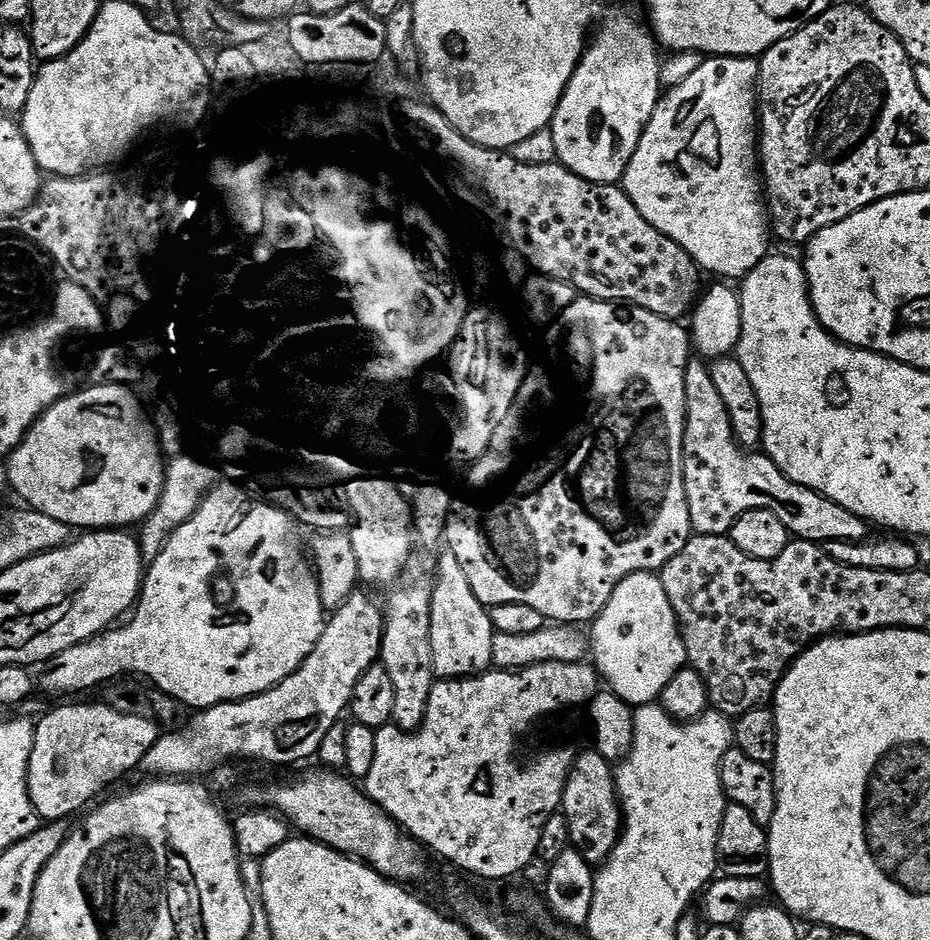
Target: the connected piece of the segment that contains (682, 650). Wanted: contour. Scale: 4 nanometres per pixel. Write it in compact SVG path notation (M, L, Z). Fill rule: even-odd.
M635 572L625 578L602 609L599 616L590 625L590 660L601 681L618 698L627 704L639 706L654 704L661 699L663 692L672 679L688 664L688 655L684 640L680 637L680 624L676 621L674 606L655 572Z

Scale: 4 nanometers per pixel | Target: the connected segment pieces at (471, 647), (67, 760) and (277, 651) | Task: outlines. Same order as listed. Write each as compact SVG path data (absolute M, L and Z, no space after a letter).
M444 554L436 572L436 585L430 588L430 642L432 643L432 671L441 680L463 680L479 676L493 667L492 623L488 608L470 590L458 558Z
M107 703L72 704L69 708L56 708L49 716L41 715L36 724L36 737L30 754L32 771L30 787L32 805L44 822L60 822L65 819L64 812L76 812L80 804L91 805L103 788L108 788L112 780L120 780L127 772L136 772L146 750L154 746L158 739L157 725L147 715L119 712Z
M220 482L204 495L200 509L186 522L182 522L178 530L174 530L174 534L166 542L158 558L154 558L147 565L140 595L127 621L129 624L125 628L116 626L109 631L101 632L99 636L90 638L78 646L70 646L70 650L62 650L62 654L47 661L42 668L44 673L38 676L39 691L41 688L52 696L72 696L75 692L88 692L91 688L106 683L107 680L118 679L119 676L145 676L157 688L155 690L157 693L171 698L177 705L189 704L192 710L203 710L212 708L215 704L239 702L248 696L257 696L259 692L268 692L275 684L280 684L287 676L294 674L298 666L302 666L302 662L314 650L318 638L324 632L326 610L320 601L320 587L316 577L310 571L309 557L307 560L303 550L300 549L300 540L296 537L297 525L284 509L277 508L274 504L265 504L263 500L244 498L248 500L236 504L236 492L238 493L238 488L235 483Z

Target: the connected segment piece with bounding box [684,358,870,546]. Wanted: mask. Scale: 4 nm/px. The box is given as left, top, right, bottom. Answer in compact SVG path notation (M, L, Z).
M703 359L689 360L686 388L688 390L688 425L684 435L684 473L693 533L701 536L722 536L731 533L734 522L738 522L742 514L750 510L770 510L778 514L778 518L782 518L789 533L798 540L809 540L815 544L827 546L830 542L839 540L859 544L861 540L869 539L868 521L858 518L858 514L850 514L846 506L838 506L838 502L830 502L830 498L806 486L798 486L798 482L790 482L790 478L786 478L786 474L778 470L778 466L768 455L741 447L736 440L735 430L732 429L730 414L726 410L722 394L718 392L718 386L714 386L711 367Z

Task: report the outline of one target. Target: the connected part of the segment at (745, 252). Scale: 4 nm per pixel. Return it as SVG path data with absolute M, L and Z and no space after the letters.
M712 56L705 59L698 66L698 70L694 70L694 74L690 74L690 78L686 78L686 82L667 89L661 95L660 105L657 106L655 114L650 118L650 122L638 142L638 150L634 154L634 158L628 163L626 173L627 194L631 200L635 200L640 213L658 230L662 230L662 234L666 234L674 242L682 245L705 273L713 272L716 278L727 278L729 281L736 279L739 281L750 275L770 255L770 248L768 248L770 209L766 203L766 185L762 179L762 165L758 147L759 78L759 59L751 56Z

